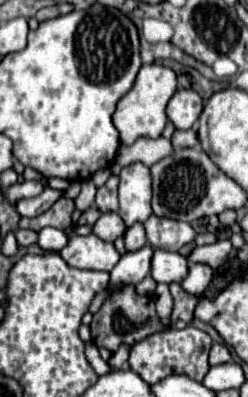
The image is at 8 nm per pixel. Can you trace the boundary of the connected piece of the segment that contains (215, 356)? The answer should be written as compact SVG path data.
M213 343L211 345L211 353L209 353L209 363L211 365L223 365L223 363L229 363L231 361L231 355L229 355L229 349L223 345L223 343Z

